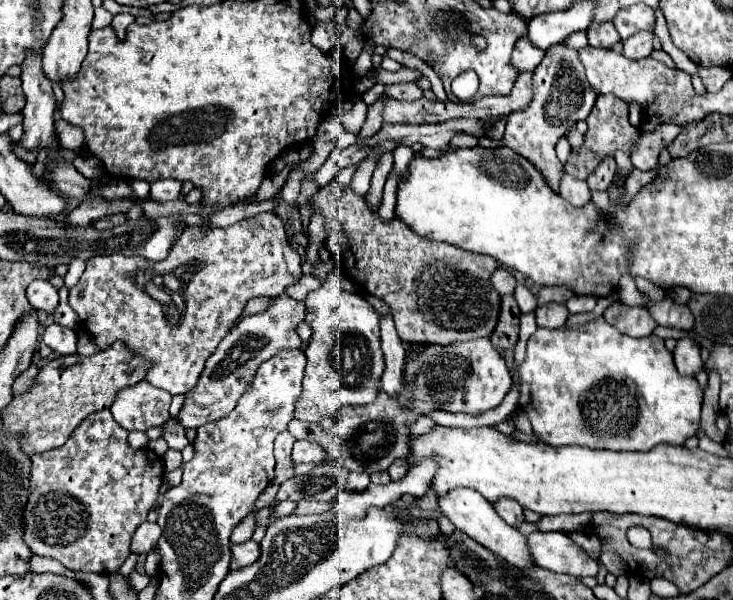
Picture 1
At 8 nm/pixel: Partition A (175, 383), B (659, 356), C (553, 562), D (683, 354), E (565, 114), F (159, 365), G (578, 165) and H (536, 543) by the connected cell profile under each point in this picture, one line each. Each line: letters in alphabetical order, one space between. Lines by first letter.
A F
B
C H
D
E
G

